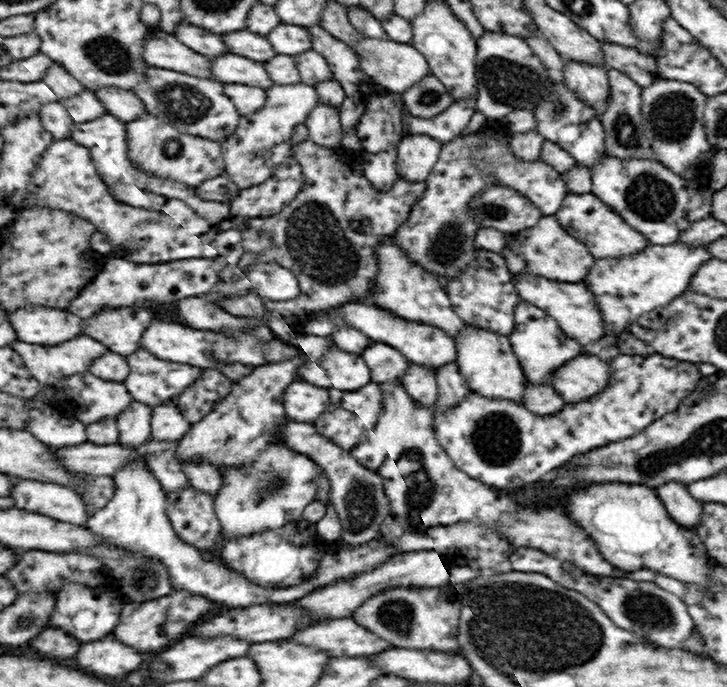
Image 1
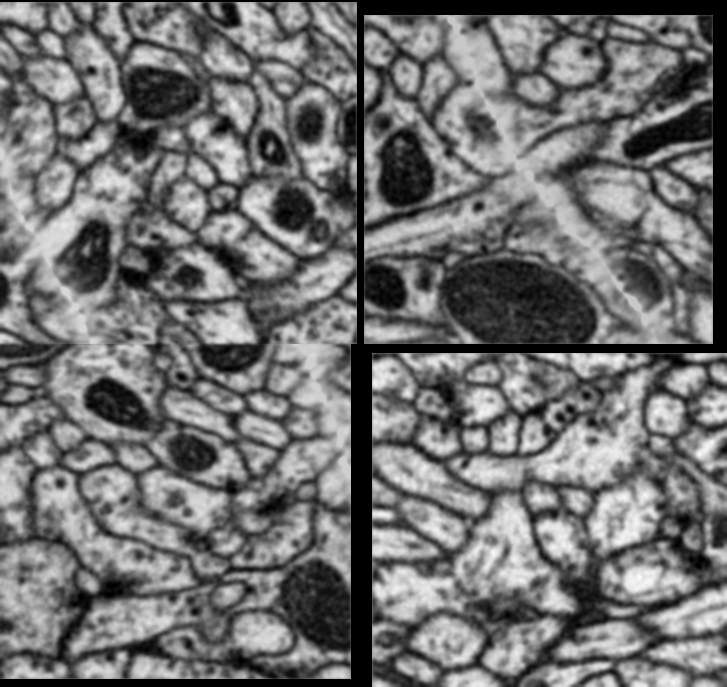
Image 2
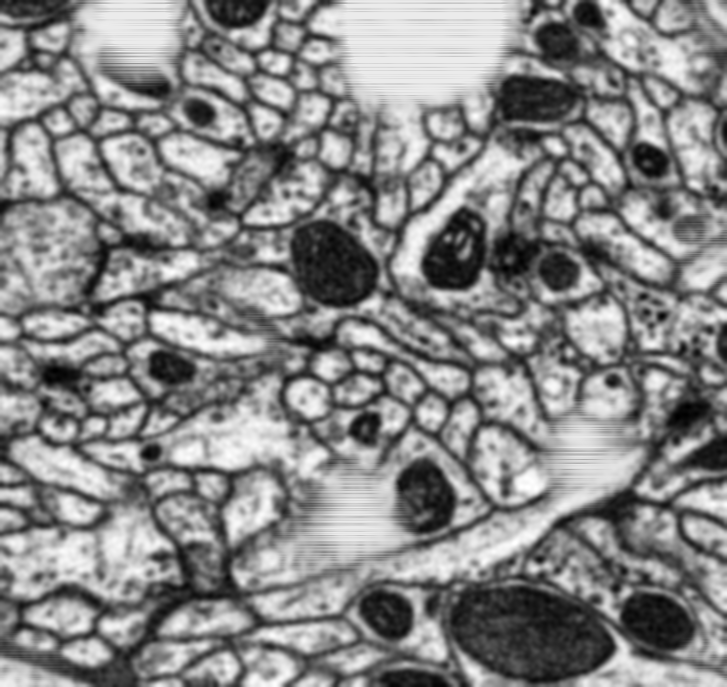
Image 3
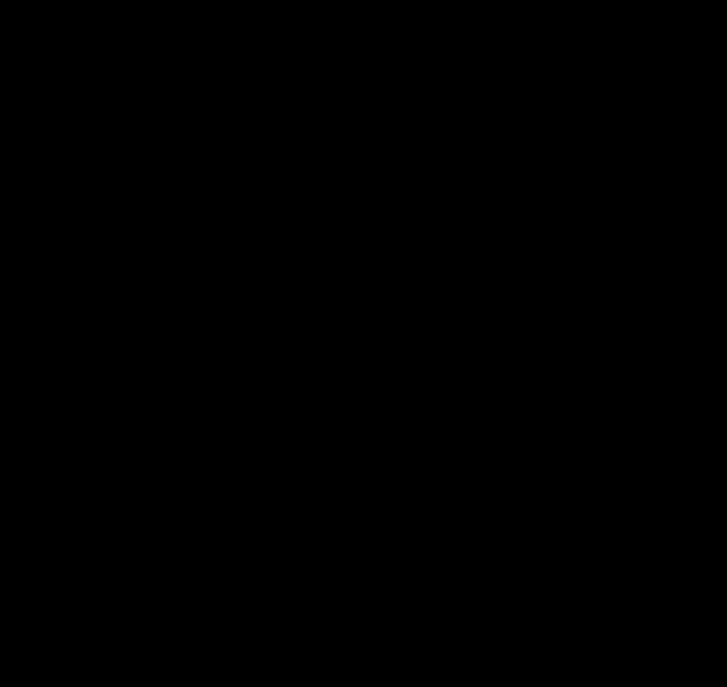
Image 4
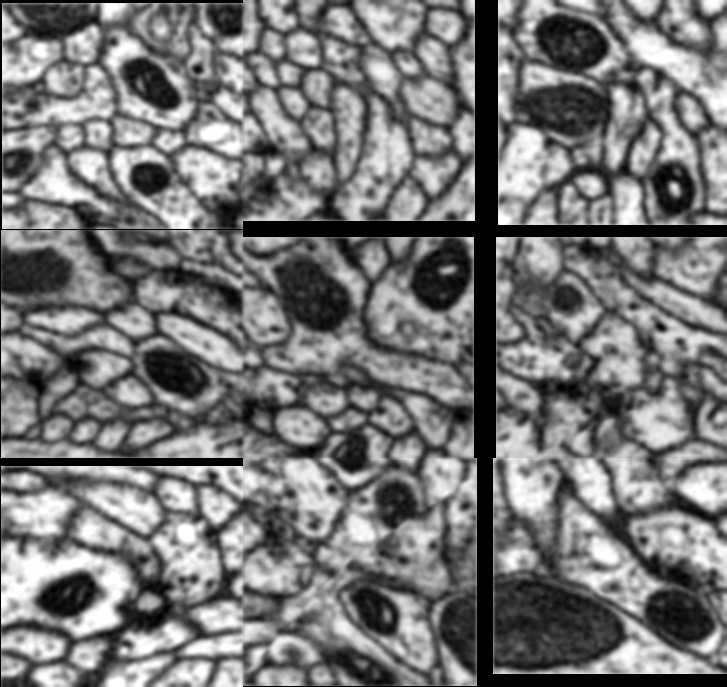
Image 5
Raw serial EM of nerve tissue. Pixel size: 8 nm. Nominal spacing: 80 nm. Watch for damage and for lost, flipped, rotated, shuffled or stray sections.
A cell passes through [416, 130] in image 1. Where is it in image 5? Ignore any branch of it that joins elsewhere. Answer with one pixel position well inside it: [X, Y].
[434, 175]

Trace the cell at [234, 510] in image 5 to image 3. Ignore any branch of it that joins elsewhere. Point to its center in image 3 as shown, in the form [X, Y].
[212, 485]

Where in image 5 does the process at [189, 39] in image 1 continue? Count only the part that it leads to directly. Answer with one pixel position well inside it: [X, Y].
[233, 72]

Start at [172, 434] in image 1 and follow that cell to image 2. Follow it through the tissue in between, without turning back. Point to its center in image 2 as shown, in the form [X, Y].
[535, 435]

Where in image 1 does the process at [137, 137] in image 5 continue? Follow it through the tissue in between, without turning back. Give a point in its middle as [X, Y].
[88, 106]

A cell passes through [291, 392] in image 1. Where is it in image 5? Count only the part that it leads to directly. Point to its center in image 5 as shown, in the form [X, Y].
[299, 426]

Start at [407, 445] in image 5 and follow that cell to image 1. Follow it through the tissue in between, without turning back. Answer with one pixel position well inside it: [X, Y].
[419, 380]

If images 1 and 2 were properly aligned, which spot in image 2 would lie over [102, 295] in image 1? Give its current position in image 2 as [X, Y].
[81, 636]

